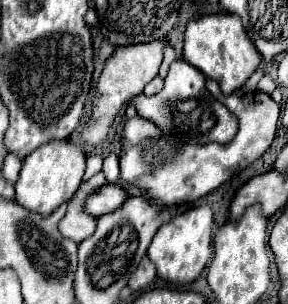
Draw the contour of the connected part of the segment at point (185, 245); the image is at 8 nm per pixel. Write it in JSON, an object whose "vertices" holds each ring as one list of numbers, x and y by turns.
{"vertices":[[207,205,195,207,175,219,171,219,167,225,163,225,155,233,155,237,147,249,147,257,157,267,157,275,171,283,195,281,201,275,201,271,207,267,207,261,211,259,211,253,213,253,211,251,211,227,213,227,213,213]]}

